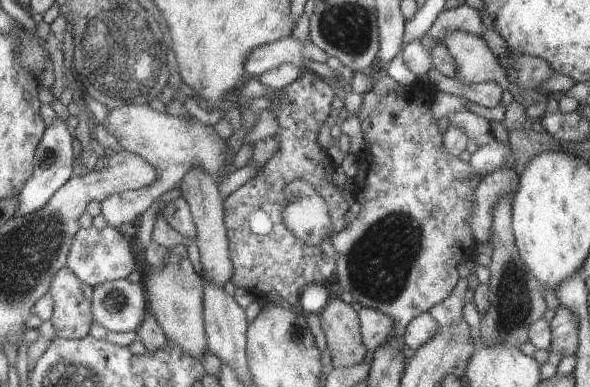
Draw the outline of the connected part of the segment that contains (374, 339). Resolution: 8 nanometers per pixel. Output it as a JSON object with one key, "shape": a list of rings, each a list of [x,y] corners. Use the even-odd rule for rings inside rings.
{"shape":[[[365,307],[359,308],[356,313],[359,319],[361,340],[366,349],[379,348],[393,334],[393,322],[386,314],[380,314],[377,310]]]}

